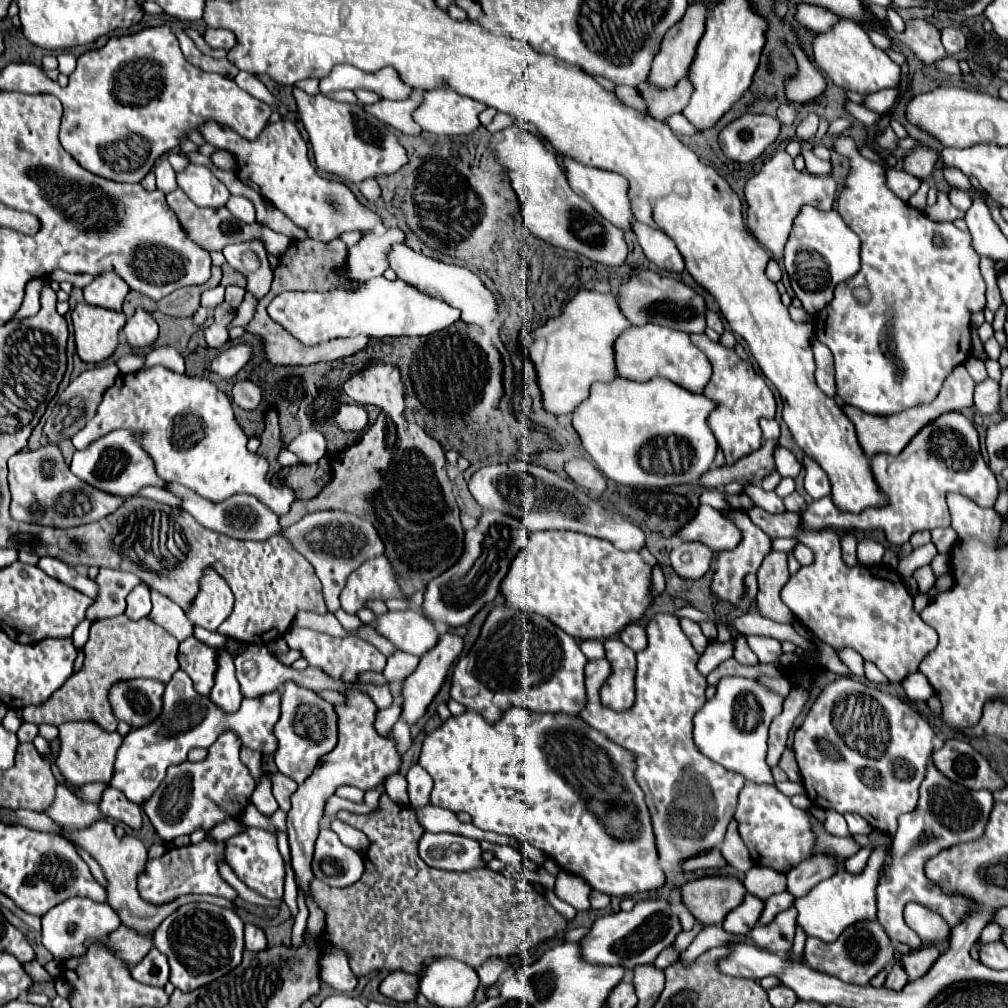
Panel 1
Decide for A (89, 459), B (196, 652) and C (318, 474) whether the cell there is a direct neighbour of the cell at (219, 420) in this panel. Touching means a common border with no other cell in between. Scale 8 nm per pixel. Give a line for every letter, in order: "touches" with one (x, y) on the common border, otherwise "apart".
A: touches (140, 444)
B: apart
C: touches (292, 488)

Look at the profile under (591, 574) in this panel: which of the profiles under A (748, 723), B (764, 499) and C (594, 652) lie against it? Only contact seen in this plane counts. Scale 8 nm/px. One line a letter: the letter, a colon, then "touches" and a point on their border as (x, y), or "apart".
A: apart
B: apart
C: touches (591, 638)

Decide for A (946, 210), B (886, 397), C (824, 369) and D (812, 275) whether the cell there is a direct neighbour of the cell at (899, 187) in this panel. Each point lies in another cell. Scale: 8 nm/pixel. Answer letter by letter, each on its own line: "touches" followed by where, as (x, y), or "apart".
A: apart
B: touches (891, 189)
C: apart
D: apart

